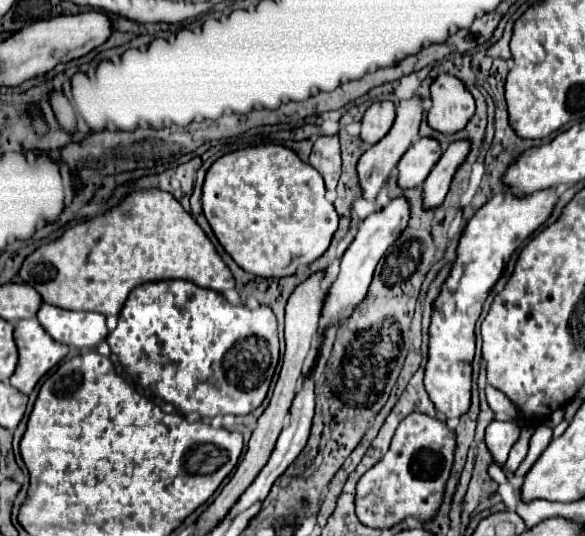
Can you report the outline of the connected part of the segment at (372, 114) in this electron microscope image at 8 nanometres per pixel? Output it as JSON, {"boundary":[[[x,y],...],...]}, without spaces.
{"boundary":[[[374,101],[362,117],[360,139],[368,145],[378,143],[390,131],[394,117],[396,117],[396,107],[392,101]]]}

